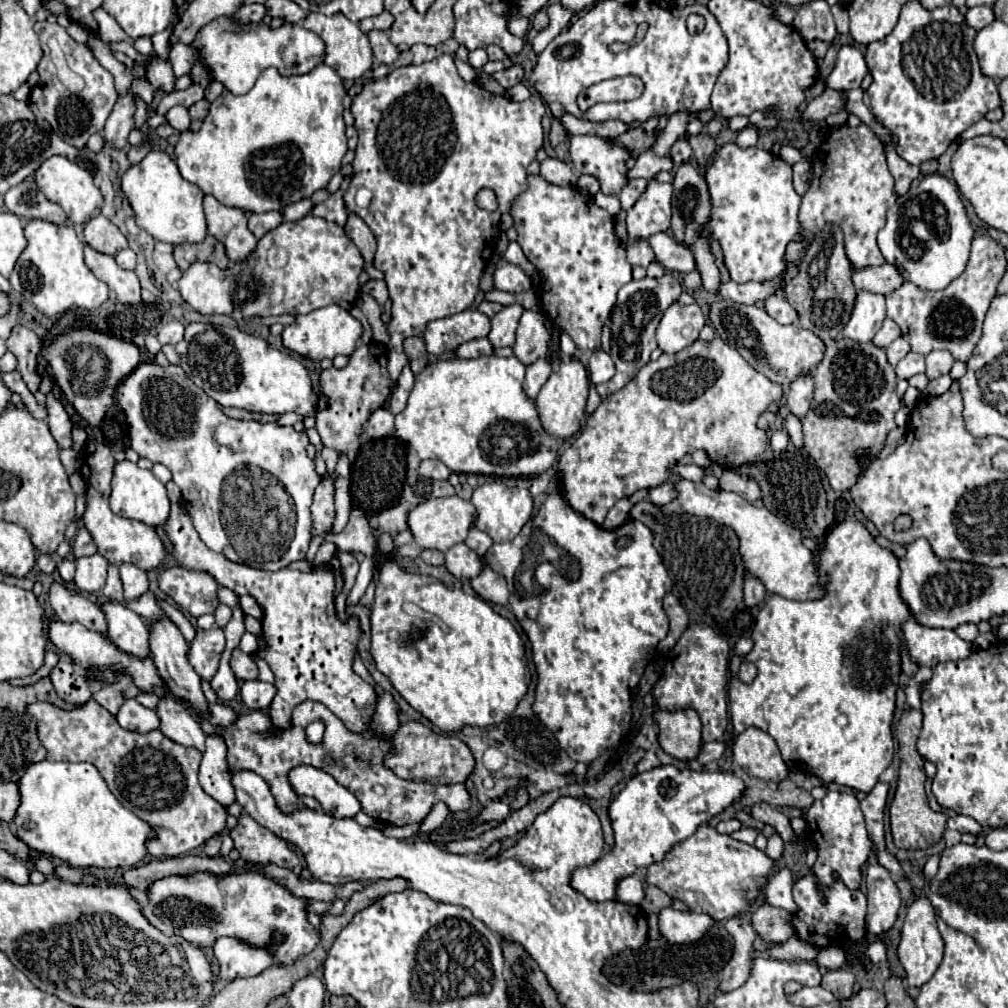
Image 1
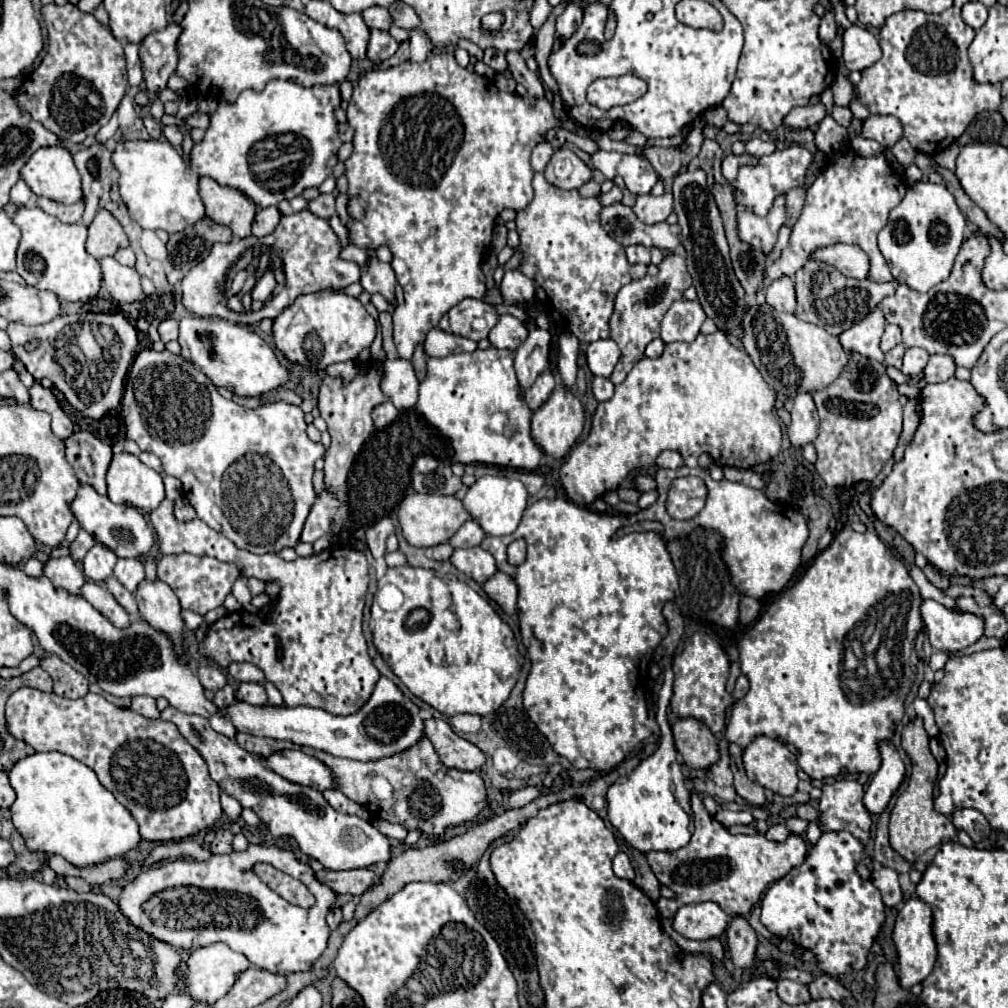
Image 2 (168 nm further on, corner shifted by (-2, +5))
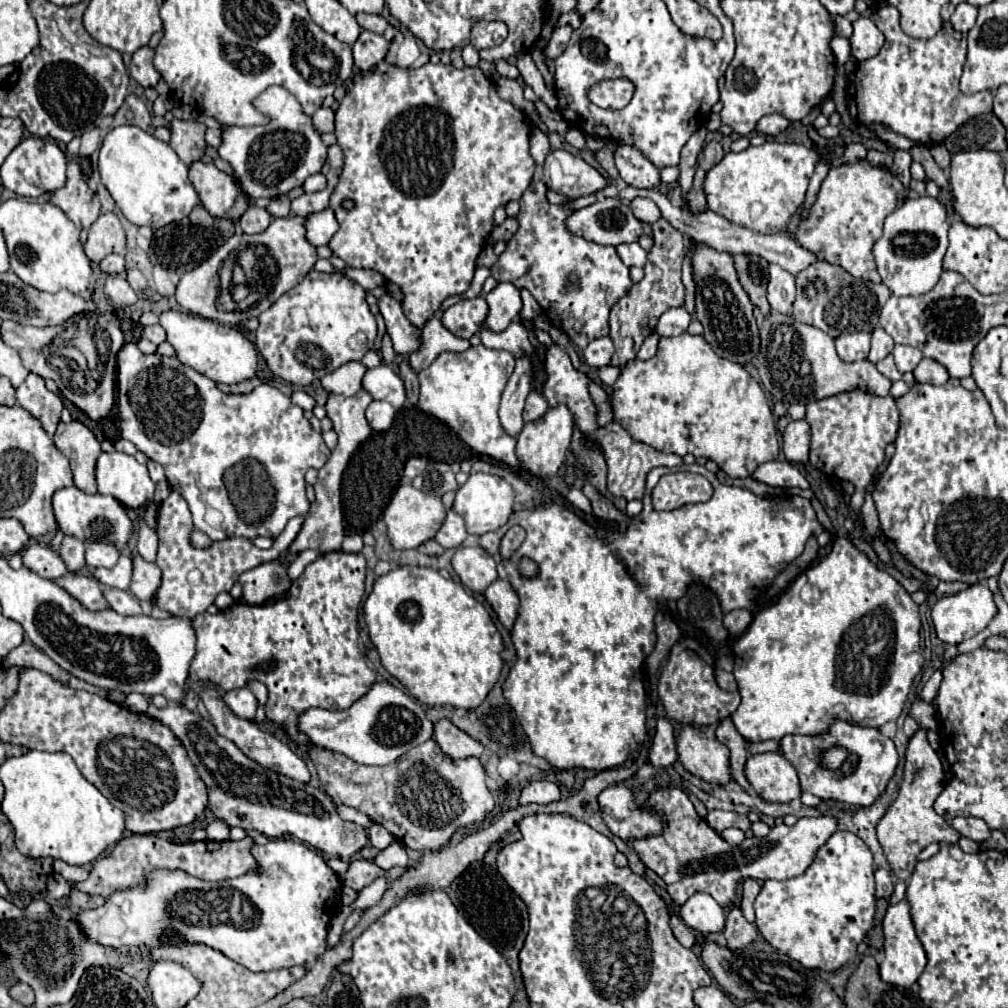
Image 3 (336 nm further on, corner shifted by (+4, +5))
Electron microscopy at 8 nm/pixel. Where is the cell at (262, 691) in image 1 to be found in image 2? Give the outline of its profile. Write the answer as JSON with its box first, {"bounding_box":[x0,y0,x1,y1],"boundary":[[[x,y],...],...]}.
{"bounding_box":[235,682,267,706],"boundary":[[[243,682],[239,684],[235,698],[253,706],[265,706],[267,704],[267,692],[261,684],[253,684],[253,682]]]}

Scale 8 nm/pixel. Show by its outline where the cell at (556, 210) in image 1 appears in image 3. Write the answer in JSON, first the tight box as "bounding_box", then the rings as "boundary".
{"bounding_box":[491,180,633,348],"boundary":[[[533,180],[519,200],[519,230],[507,242],[507,250],[491,268],[497,282],[513,282],[517,288],[527,288],[539,302],[551,324],[563,330],[579,348],[593,338],[609,334],[609,310],[633,284],[629,268],[617,256],[615,246],[587,242],[567,228],[571,208],[553,206],[547,200],[547,186]]]}

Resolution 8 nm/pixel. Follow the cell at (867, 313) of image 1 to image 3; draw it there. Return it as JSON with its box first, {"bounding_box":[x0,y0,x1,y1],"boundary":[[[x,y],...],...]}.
{"bounding_box":[835,332,871,362],"boundary":[[[853,332],[853,334],[841,334],[835,340],[837,354],[845,362],[855,362],[855,360],[865,360],[869,354],[869,340],[871,332]]]}

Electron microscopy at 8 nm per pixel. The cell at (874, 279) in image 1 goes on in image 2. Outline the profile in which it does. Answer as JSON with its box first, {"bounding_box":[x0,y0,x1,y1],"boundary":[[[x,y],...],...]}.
{"bounding_box":[809,244,869,278],"boundary":[[[837,244],[837,246],[827,246],[821,250],[815,250],[809,260],[817,262],[827,262],[835,266],[843,276],[849,278],[867,278],[869,272],[869,258],[863,254],[859,246],[849,246],[849,244]]]}

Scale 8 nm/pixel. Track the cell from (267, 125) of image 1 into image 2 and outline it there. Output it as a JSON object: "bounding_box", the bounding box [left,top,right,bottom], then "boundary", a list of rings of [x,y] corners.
{"bounding_box":[191,80,341,208],"boundary":[[[271,80],[263,92],[245,90],[239,94],[235,104],[221,100],[211,116],[211,126],[205,132],[203,142],[195,144],[191,150],[191,170],[199,176],[211,176],[219,184],[241,190],[261,208],[277,206],[285,198],[299,196],[305,188],[317,188],[331,176],[331,170],[337,164],[337,150],[341,146],[337,120],[333,116],[333,110],[339,104],[339,84],[305,88],[289,80]]]}

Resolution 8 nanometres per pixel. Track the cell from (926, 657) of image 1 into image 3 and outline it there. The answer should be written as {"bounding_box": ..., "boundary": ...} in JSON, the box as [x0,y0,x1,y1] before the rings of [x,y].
{"bounding_box":[931,584,997,644],"boundary":[[[983,584],[969,586],[965,592],[959,592],[953,596],[945,596],[931,606],[931,618],[933,618],[937,638],[945,644],[959,644],[967,638],[973,638],[993,620],[995,614],[997,614],[997,606],[993,602],[993,594]]]}

